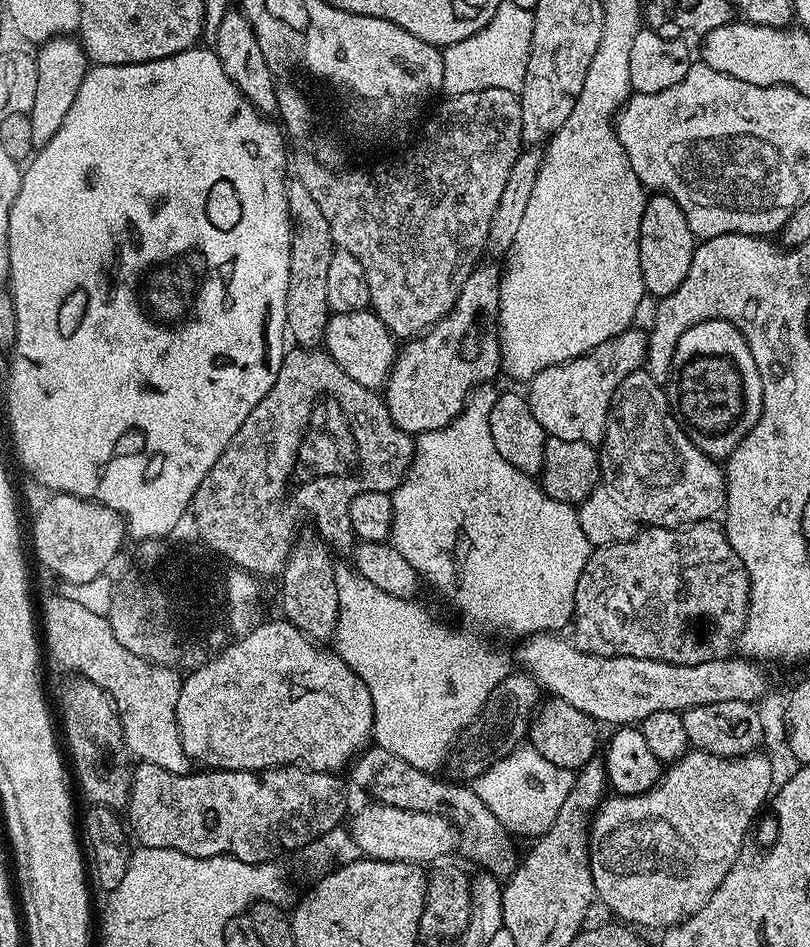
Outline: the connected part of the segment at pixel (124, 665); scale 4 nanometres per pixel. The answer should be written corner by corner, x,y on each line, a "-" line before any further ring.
52,596
45,602
42,636
47,651
48,648
52,651
53,658
62,667
69,668
109,693
121,718
128,751
137,761
157,764
175,776
186,776
193,771
193,761
184,752
176,721
182,676
175,672
175,667
154,664
126,650
126,646
114,638
107,615
99,616
82,601
71,600
68,596

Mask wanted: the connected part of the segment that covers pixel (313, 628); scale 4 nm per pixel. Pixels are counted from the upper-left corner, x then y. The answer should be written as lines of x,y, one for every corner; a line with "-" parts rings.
301,533
289,547
286,566
280,575
282,582
283,617
300,632
316,642
335,635
337,611
340,608
336,584
336,566
328,554
329,547
317,535

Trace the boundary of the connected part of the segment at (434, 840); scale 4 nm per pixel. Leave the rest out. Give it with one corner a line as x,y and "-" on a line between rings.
379,802
368,805
352,820
352,840
357,853
370,860
408,860
412,864
428,866
431,860
444,856
458,844
458,833
447,816
398,810

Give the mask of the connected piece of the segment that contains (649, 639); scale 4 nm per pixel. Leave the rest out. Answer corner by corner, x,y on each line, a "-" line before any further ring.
701,522
689,524
682,528
654,528
645,527
637,531
629,540
617,540
614,544
602,544
593,547
590,558
582,570
582,578
578,578
578,590
574,590
574,610
570,625
571,639
581,652
589,652
595,656
629,656
630,658
646,658
647,660
661,660
667,664
702,664
711,660
722,660
729,655
731,648
737,647
740,633
743,632
748,621
748,595
750,582
748,571
743,562
734,554
728,537
724,535
715,523

